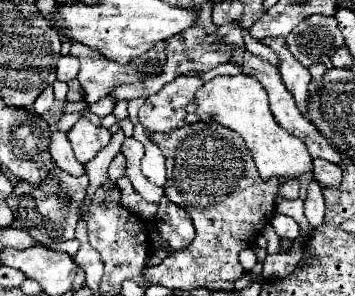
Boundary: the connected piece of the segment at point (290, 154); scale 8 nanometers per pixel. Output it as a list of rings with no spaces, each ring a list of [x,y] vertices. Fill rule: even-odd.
[[[248,74],[216,76],[214,80],[202,84],[194,100],[198,102],[196,114],[200,116],[202,122],[218,122],[244,138],[248,150],[254,156],[262,180],[270,180],[272,176],[294,180],[302,178],[304,174],[312,174],[312,158],[308,156],[306,144],[300,138],[292,136],[290,132],[284,132],[284,128],[278,128],[270,112],[268,94],[264,92],[264,86],[260,86],[256,78]]]

